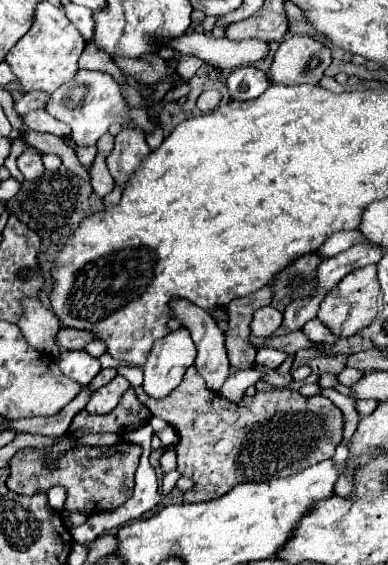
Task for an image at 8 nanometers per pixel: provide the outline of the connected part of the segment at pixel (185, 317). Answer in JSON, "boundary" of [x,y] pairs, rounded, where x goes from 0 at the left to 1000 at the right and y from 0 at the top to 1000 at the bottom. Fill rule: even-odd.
{"boundary":[[[477,529],[446,533],[441,547],[451,550],[451,561],[466,565],[477,579],[492,586],[492,596],[503,604],[508,614],[503,653],[534,674],[534,685],[544,692],[564,692],[595,653],[575,611],[580,600],[570,579],[544,565],[534,550],[492,540]]]}

